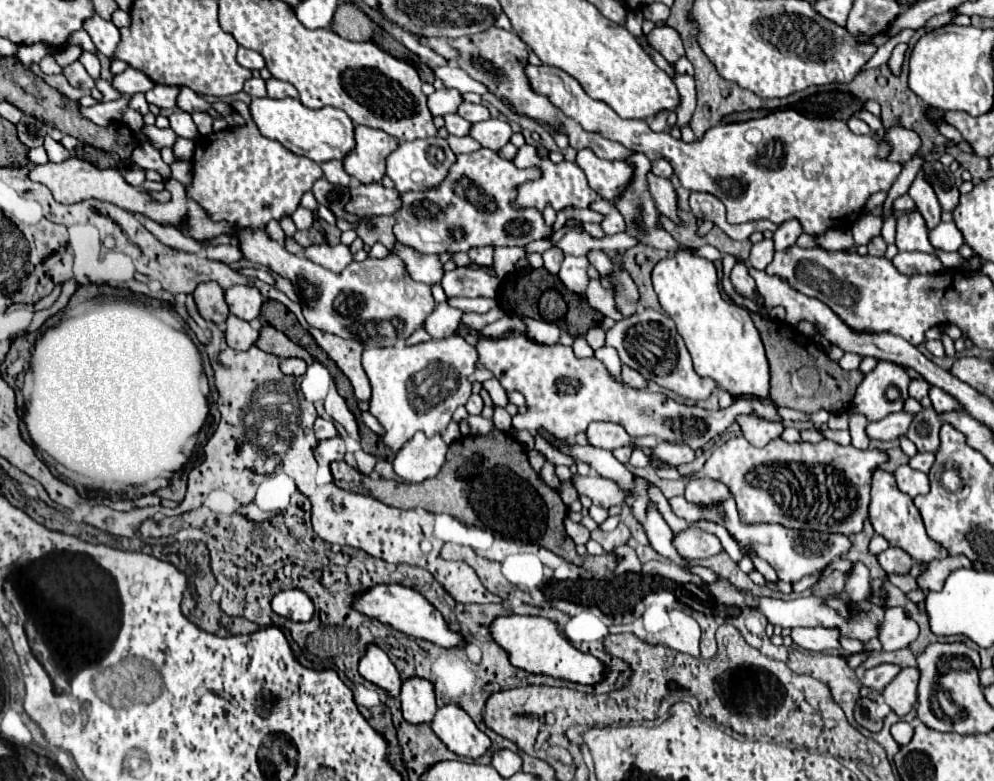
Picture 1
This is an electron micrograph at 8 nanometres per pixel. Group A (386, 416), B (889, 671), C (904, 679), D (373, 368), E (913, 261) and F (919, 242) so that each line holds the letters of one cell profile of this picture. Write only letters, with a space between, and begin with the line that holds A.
A D
B
C
E
F

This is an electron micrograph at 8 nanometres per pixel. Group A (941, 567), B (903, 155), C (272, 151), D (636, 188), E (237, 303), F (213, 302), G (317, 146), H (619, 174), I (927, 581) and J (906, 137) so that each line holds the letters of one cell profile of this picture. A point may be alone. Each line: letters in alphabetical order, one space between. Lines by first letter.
A I
B J
C
D
E
F
G
H

